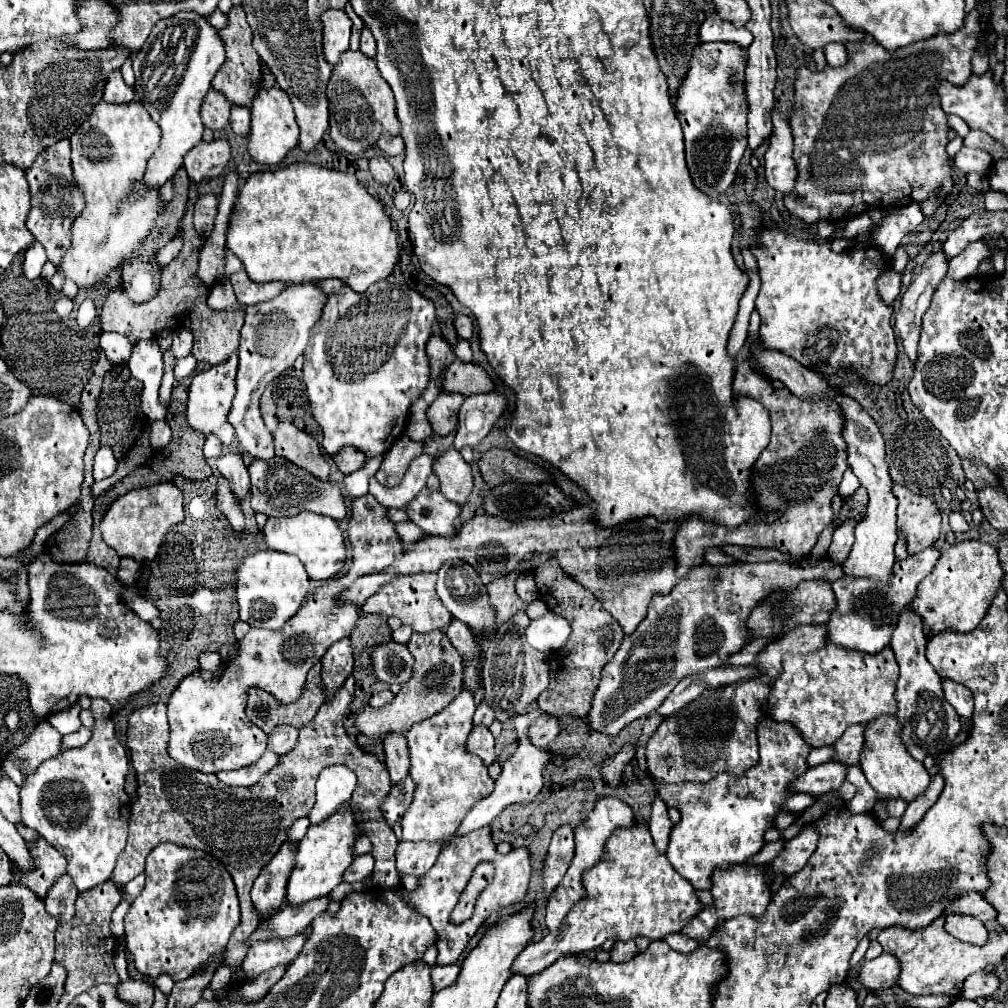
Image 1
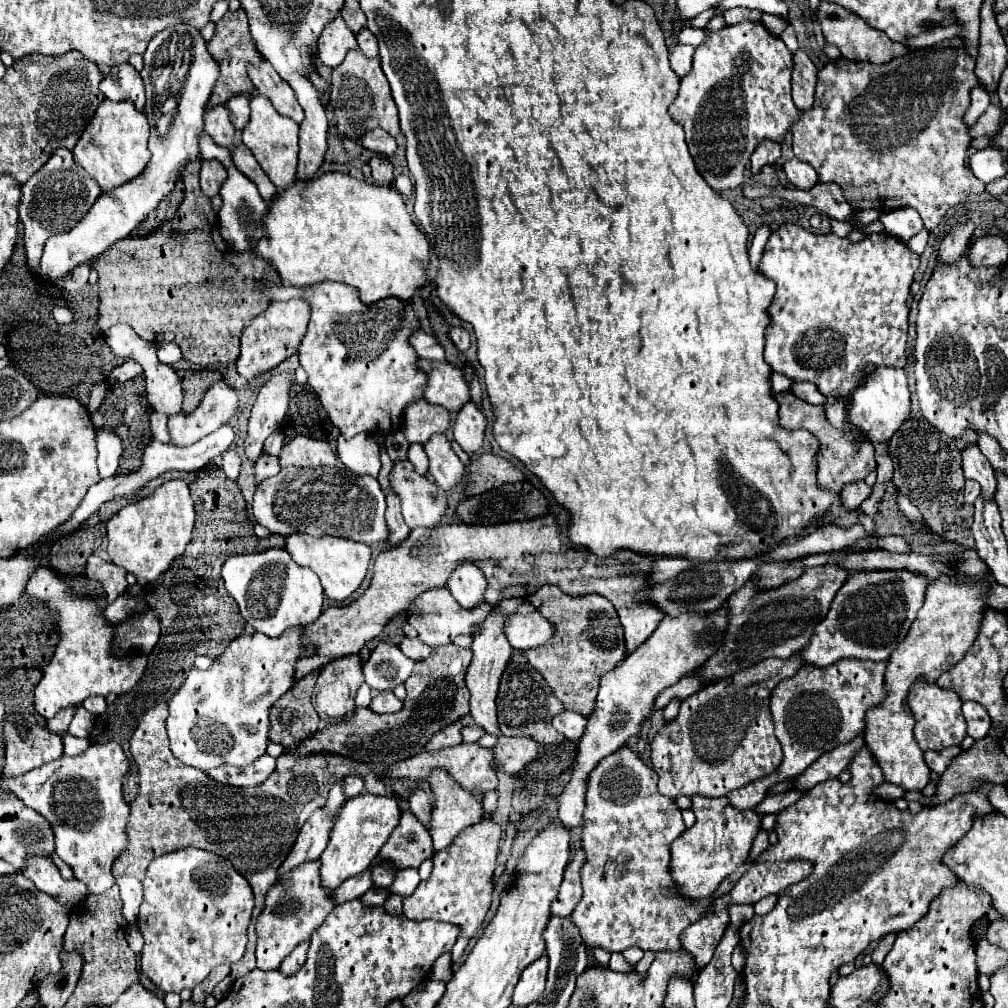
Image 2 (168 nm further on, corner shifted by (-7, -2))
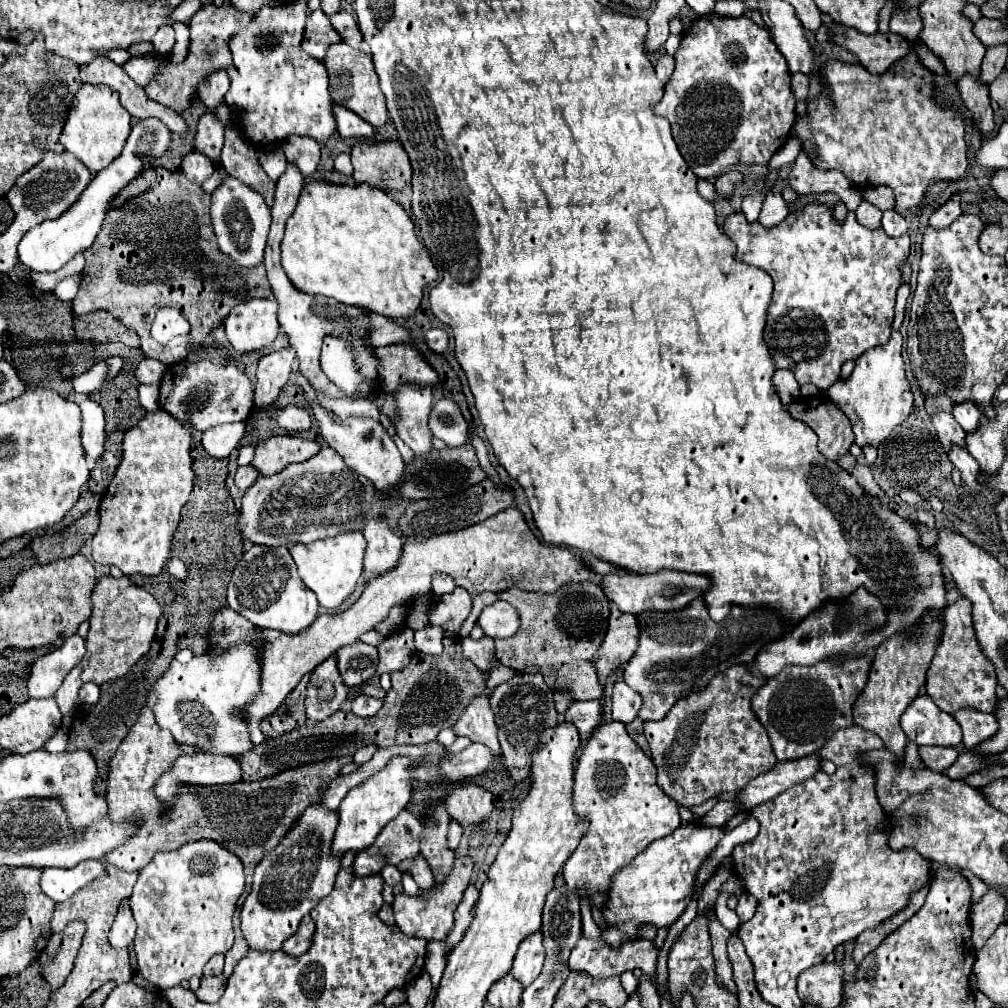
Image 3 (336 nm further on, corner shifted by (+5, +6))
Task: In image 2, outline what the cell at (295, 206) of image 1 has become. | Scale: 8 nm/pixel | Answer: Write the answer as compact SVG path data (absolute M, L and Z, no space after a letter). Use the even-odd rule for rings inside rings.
M338 171L324 173L306 185L294 181L282 195L272 199L264 225L268 239L262 239L254 253L270 261L278 269L282 281L292 287L336 281L358 289L360 301L370 305L386 297L408 303L426 283L426 269L430 265L428 241L406 211L402 195L390 187L368 185L366 181L358 181Z

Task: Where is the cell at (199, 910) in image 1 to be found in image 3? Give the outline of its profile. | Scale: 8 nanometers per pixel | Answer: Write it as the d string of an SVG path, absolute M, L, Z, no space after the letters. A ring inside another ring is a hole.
M192 841L174 851L156 853L154 859L138 871L138 881L130 897L130 909L138 923L134 937L134 951L138 971L156 987L170 989L184 979L202 977L202 969L216 953L228 953L234 944L232 917L236 901L244 891L244 867L242 861L220 847L216 841Z

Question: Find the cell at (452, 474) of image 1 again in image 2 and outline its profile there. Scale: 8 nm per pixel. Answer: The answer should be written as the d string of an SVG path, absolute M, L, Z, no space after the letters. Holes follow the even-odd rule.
M434 433L424 445L424 451L430 461L430 473L438 487L452 493L466 477L466 469L462 461L450 447L450 441L444 433Z

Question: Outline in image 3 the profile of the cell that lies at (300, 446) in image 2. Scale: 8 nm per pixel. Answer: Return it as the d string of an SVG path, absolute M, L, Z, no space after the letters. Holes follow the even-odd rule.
M294 435L270 437L256 447L252 465L260 471L260 475L274 475L282 471L288 463L306 461L318 451L320 451L320 445L316 441L308 441L308 439L304 441Z

